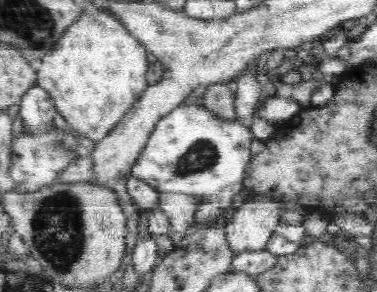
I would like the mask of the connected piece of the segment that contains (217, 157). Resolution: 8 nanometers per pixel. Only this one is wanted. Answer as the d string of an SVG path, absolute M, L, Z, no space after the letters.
M178 106L155 123L153 131L146 138L146 143L134 162L131 177L158 193L208 194L208 201L198 209L196 223L199 227L214 227L222 223L224 209L232 205L234 195L244 188L246 169L253 157L250 145L254 139L250 128L242 127L237 121L220 121L210 116L204 107Z

